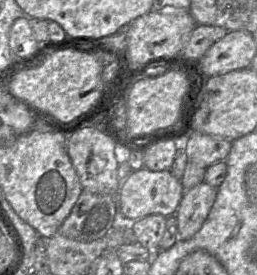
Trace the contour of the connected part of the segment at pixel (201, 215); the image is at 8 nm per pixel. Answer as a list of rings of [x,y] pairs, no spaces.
[[[201,182],[184,192],[175,212],[178,221],[177,241],[188,240],[200,230],[215,202],[217,190]]]

